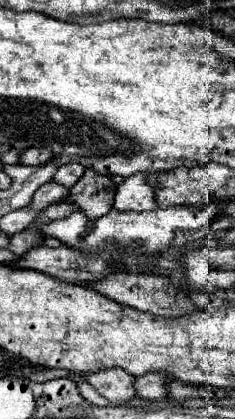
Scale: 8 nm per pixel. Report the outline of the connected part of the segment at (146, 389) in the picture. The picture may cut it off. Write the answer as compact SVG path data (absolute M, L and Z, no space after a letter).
M149 373L143 377L135 377L135 395L145 399L161 399L165 397L165 383L167 377L163 373Z

